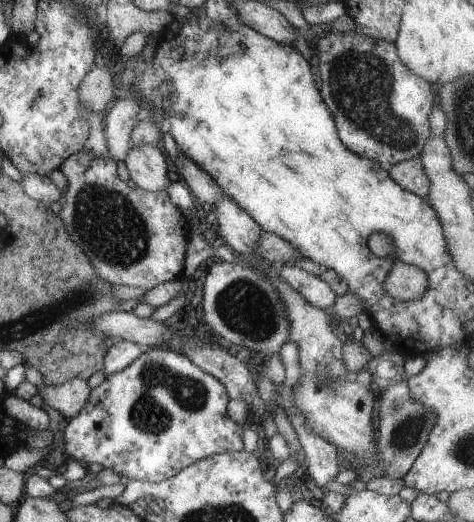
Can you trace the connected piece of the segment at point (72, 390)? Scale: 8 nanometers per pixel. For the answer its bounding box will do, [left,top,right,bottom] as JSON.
[36,378,92,421]

